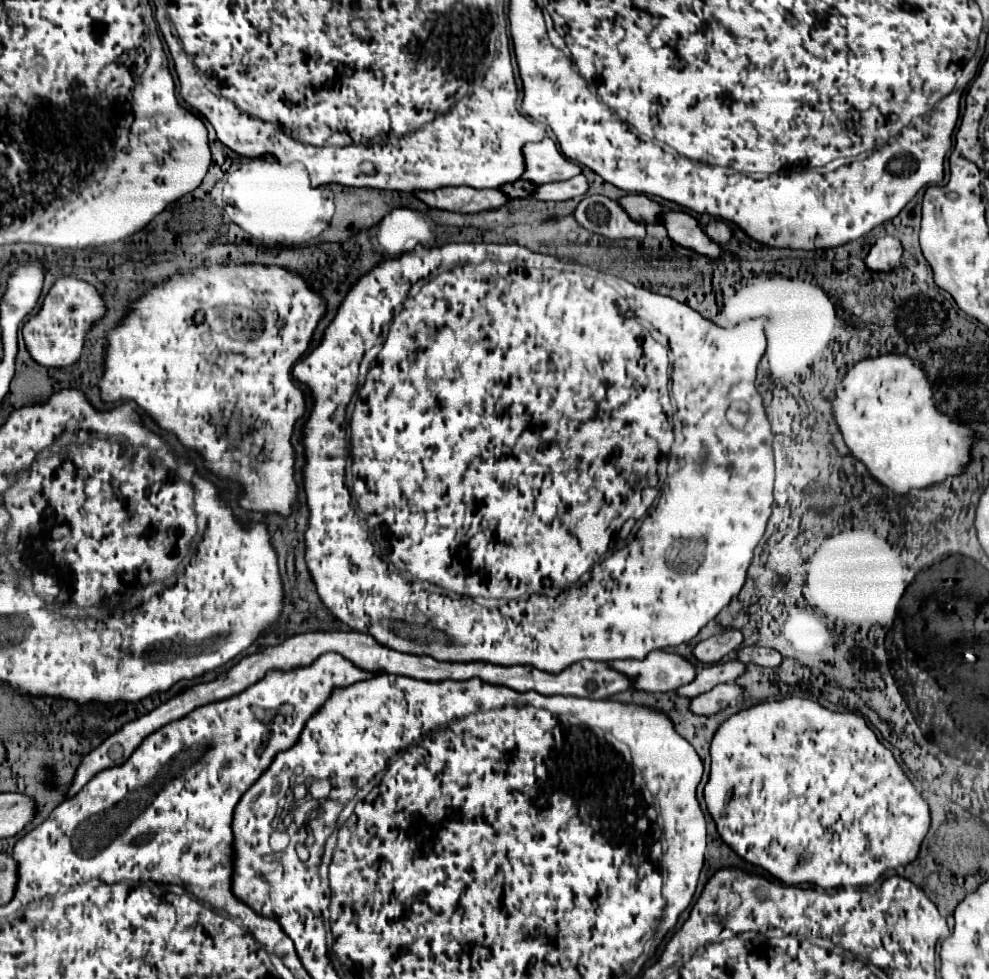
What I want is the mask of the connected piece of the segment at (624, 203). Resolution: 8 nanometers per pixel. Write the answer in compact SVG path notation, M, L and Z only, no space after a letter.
M624 195L618 199L618 203L638 223L646 223L646 225L660 223L662 207L658 203L654 203L652 199L648 199L646 195Z

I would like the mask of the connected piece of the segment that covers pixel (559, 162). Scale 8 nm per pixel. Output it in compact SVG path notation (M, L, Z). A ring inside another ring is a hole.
M550 137L538 143L526 143L522 147L524 155L524 175L522 179L530 183L552 183L566 181L580 175L580 167L566 159Z

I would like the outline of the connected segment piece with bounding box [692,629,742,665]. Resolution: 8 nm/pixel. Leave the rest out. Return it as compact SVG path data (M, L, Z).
M736 629L722 631L720 635L714 635L706 641L700 641L694 649L692 655L702 661L702 663L718 663L724 655L736 651L742 645L742 633Z

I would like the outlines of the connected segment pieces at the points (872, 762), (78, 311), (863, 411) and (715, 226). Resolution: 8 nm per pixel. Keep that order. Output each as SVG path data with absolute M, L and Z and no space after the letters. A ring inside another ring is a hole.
M786 697L782 701L770 701L770 703L758 703L750 709L744 709L736 715L732 715L728 721L724 721L710 747L712 755L712 769L710 779L704 787L704 799L710 815L716 821L718 833L740 857L750 861L752 865L762 867L772 877L780 879L786 885L802 885L812 883L822 889L834 889L834 887L846 887L846 885L870 885L874 883L884 871L896 869L900 865L908 865L912 859L916 859L920 851L920 843L930 827L930 811L928 803L922 799L922 795L914 789L906 773L896 763L894 755L878 741L876 733L866 725L866 721L856 713L834 713L826 707L810 701L810 699L798 699L798 697Z
M60 277L48 291L48 295L42 301L40 311L21 325L18 332L18 341L26 343L26 349L30 357L42 365L42 367L68 367L78 361L84 345L84 335L92 327L96 319L100 319L106 313L106 307L102 303L102 297L96 293L96 289L80 279L74 277Z
M880 355L874 359L862 359L848 369L844 381L836 389L834 417L844 435L844 441L852 455L860 459L870 475L884 487L898 495L906 495L912 489L928 489L936 481L960 475L970 463L972 431L960 423L952 423L946 413L940 413L932 401L932 383L922 371L920 363L906 355Z
M712 219L712 221L704 227L704 233L706 233L712 241L722 243L722 245L732 239L732 229L730 229L730 225L724 223L724 221L718 221L718 219Z

